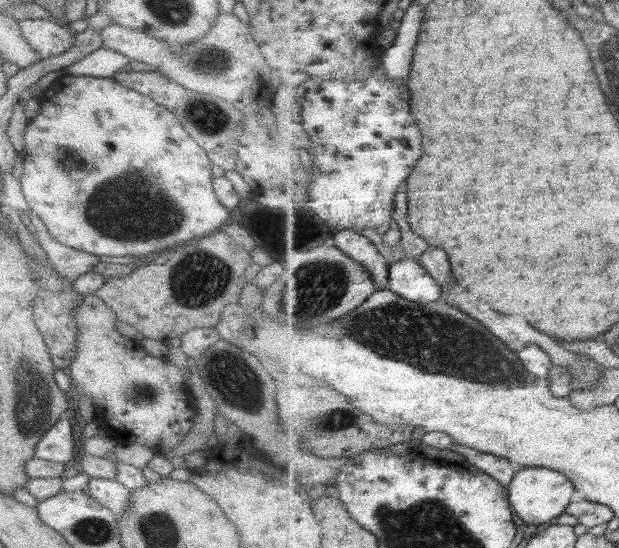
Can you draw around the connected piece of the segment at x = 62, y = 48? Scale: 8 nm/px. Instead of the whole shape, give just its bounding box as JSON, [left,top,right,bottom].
[19,19,75,59]

